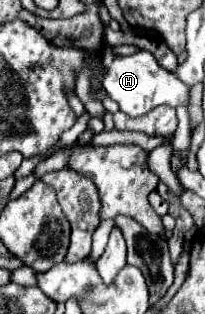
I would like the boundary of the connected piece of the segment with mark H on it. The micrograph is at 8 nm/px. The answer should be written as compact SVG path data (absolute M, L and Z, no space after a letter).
M143 49L127 57L115 57L113 63L105 69L103 89L119 103L119 109L129 117L141 117L159 105L177 107L189 103L187 85L181 79L177 79L175 73L159 67L155 57Z

